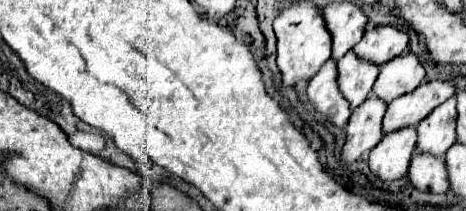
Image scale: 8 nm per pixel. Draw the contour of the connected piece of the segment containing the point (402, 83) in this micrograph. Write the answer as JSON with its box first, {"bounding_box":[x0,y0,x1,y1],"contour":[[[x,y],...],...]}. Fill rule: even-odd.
{"bounding_box":[373,53,425,103],"contour":[[[413,53],[399,55],[379,67],[379,77],[373,85],[373,93],[381,101],[391,103],[393,99],[417,89],[423,79],[425,69],[419,65],[417,57]]]}

